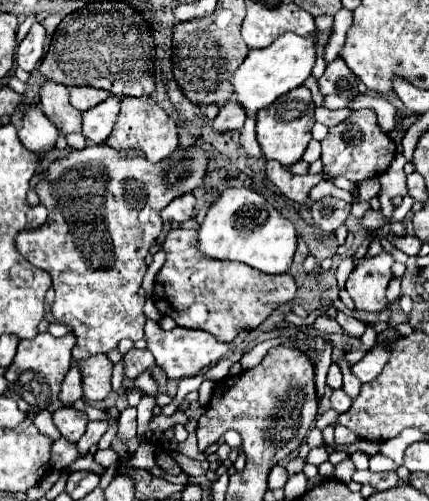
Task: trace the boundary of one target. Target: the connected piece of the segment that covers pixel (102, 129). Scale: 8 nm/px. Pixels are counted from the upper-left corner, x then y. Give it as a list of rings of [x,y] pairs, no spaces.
[[[110,97],[102,101],[102,105],[88,109],[82,121],[82,135],[90,143],[104,143],[114,129],[114,119],[118,117],[120,97]]]

